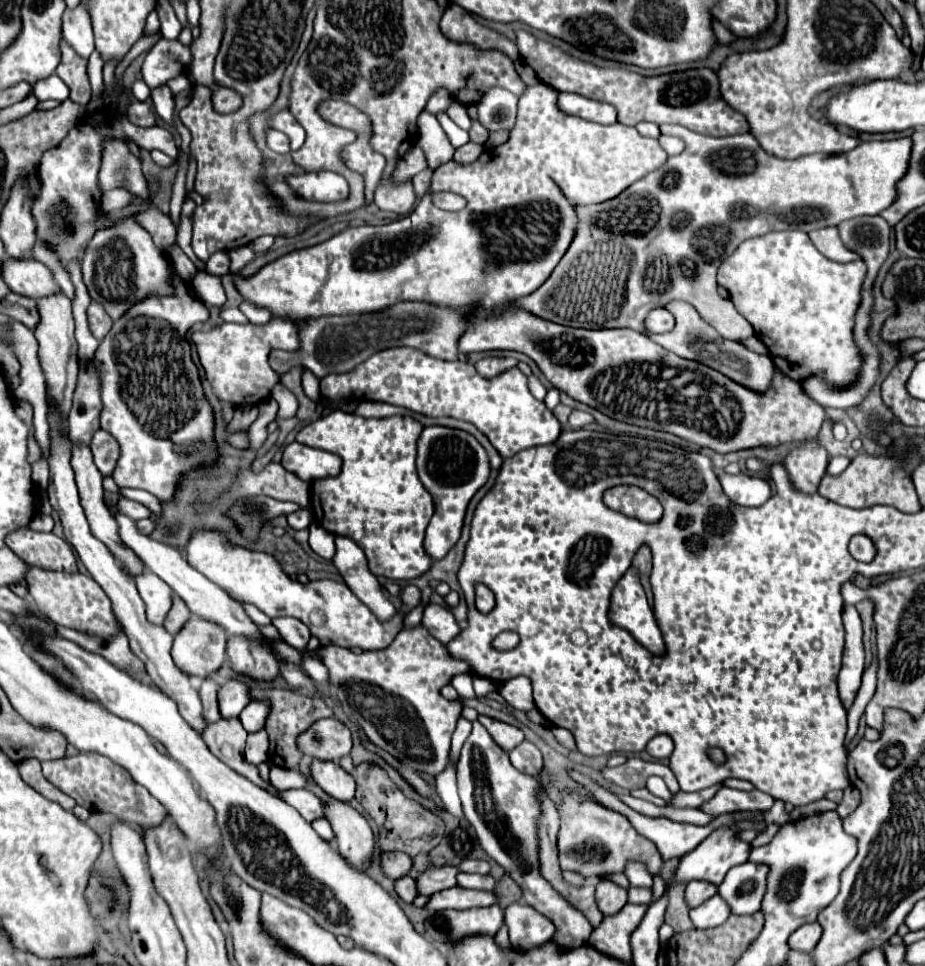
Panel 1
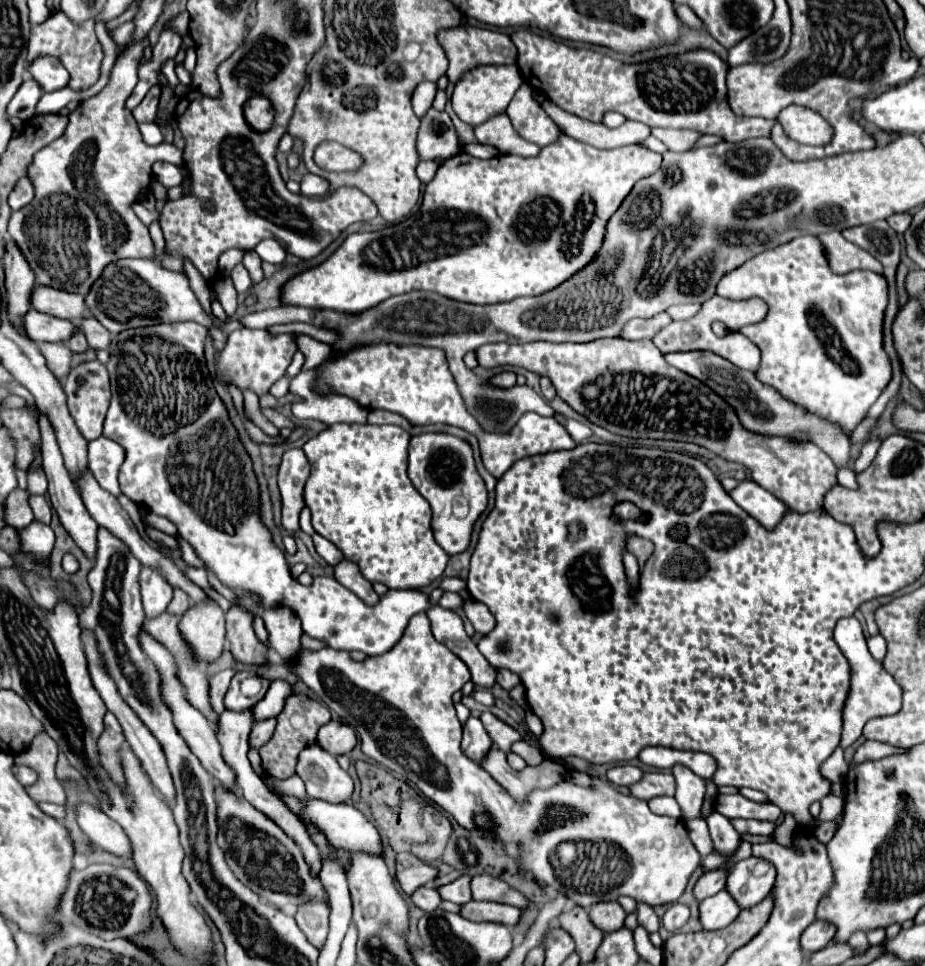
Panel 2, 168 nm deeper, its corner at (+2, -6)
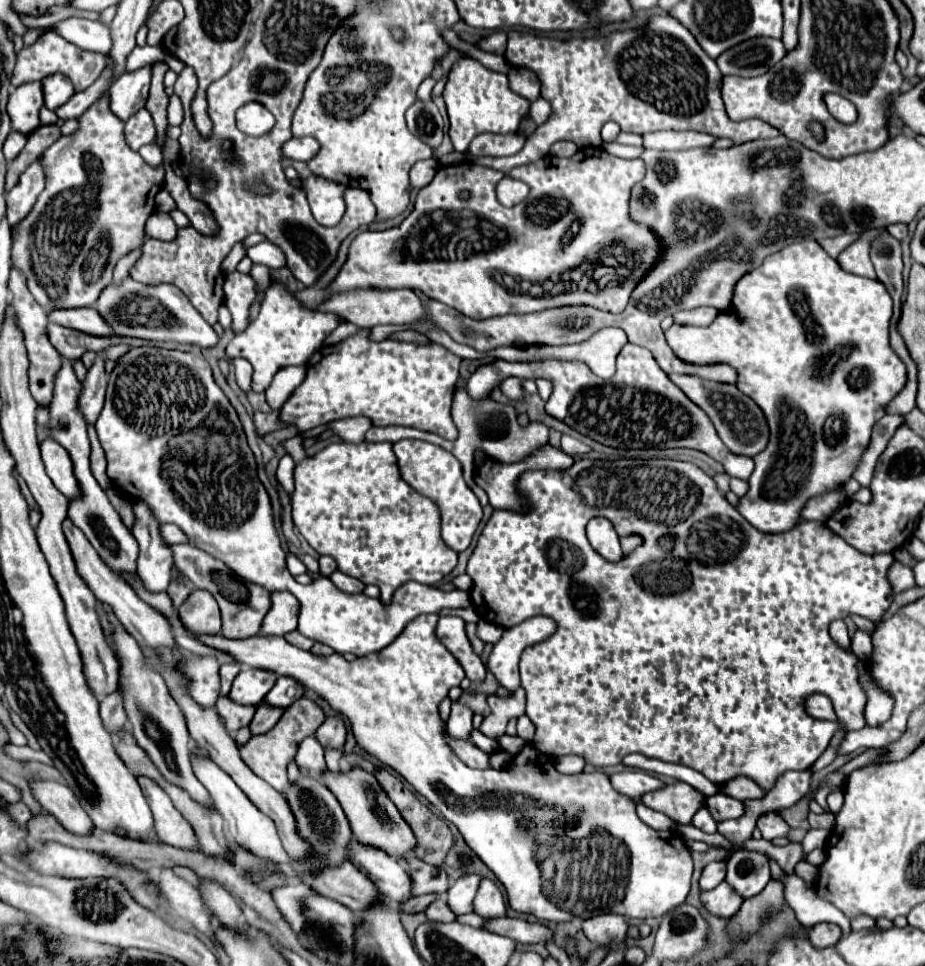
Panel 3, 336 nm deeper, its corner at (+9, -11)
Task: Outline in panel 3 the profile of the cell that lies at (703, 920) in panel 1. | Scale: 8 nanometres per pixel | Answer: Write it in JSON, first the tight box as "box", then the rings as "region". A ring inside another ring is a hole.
{"box":[701,881,743,919],"region":[[[723,881],[721,885],[717,885],[717,889],[701,893],[701,903],[711,915],[729,919],[733,913],[737,913],[743,899],[737,897],[737,893],[733,893],[733,889],[729,889],[729,885],[725,885]]]}

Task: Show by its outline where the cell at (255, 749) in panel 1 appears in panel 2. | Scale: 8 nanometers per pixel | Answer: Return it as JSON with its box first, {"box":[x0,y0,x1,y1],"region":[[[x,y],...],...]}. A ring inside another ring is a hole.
{"box":[250,718,276,748],"region":[[[268,718],[268,720],[254,722],[252,734],[250,734],[250,746],[252,748],[262,748],[272,738],[274,728],[276,728],[276,718]]]}

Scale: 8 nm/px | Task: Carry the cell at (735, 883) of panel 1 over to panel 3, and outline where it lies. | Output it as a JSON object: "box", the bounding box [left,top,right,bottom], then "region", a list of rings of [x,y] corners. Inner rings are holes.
{"box":[725,851,771,899],"region":[[[733,851],[727,861],[725,881],[743,897],[751,899],[759,895],[771,879],[769,861],[763,853]]]}

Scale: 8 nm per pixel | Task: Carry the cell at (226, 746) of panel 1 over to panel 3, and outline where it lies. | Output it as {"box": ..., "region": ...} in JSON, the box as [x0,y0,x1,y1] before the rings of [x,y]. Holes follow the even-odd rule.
{"box":[215,697,255,737],"region":[[[221,697],[221,699],[217,701],[215,709],[217,709],[217,713],[219,713],[219,717],[221,717],[221,721],[223,721],[223,725],[225,725],[227,733],[229,733],[231,737],[233,737],[241,727],[247,727],[247,725],[251,723],[253,715],[255,715],[255,707],[253,707],[253,705],[249,705],[249,707],[237,705],[237,703],[229,701],[229,697]]]}

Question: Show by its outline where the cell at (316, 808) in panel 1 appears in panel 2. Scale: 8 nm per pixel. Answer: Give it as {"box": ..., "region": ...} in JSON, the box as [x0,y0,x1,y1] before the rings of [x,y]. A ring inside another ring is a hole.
{"box":[304,800,384,856],"region":[[[306,800],[304,816],[308,820],[312,820],[316,826],[320,826],[324,836],[330,840],[330,844],[340,848],[340,850],[364,852],[364,854],[372,854],[372,856],[384,856],[382,838],[380,838],[376,826],[360,810],[356,810],[354,806],[350,806],[350,804],[332,804],[332,802],[324,802],[324,800]]]}

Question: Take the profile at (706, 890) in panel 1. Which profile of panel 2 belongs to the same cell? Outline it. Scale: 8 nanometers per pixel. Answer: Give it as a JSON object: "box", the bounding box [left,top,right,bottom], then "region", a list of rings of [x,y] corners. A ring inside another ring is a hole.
{"box":[694,868,728,900],"region":[[[720,868],[720,872],[706,872],[706,874],[702,874],[700,880],[694,886],[696,900],[704,900],[708,896],[718,894],[726,886],[726,876],[728,876],[728,872],[724,872],[724,868]]]}

